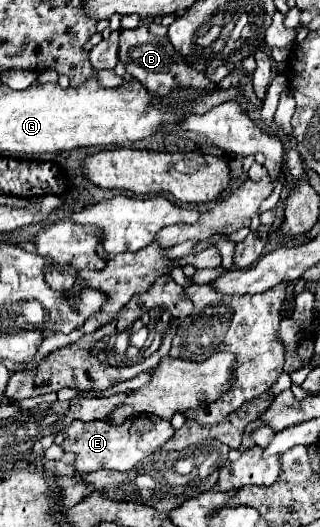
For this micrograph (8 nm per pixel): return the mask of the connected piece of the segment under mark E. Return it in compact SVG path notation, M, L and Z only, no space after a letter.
M135 415L135 419L127 419L123 425L113 425L109 419L91 423L75 421L55 435L55 443L61 445L65 451L73 451L77 455L75 469L79 473L91 473L97 469L129 471L145 457L159 451L173 433L175 431L171 423L165 419L159 419L155 415Z

